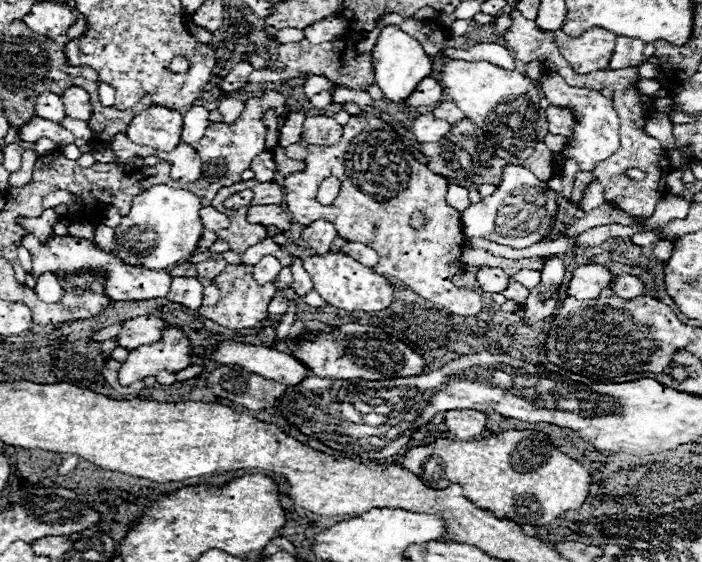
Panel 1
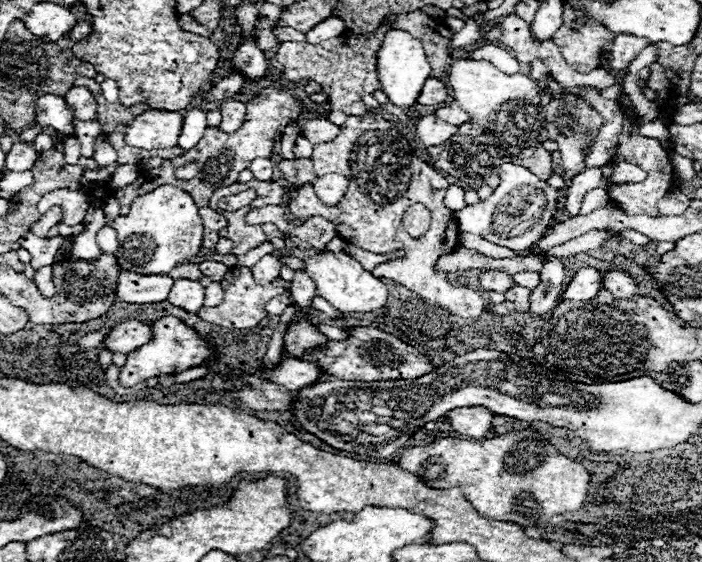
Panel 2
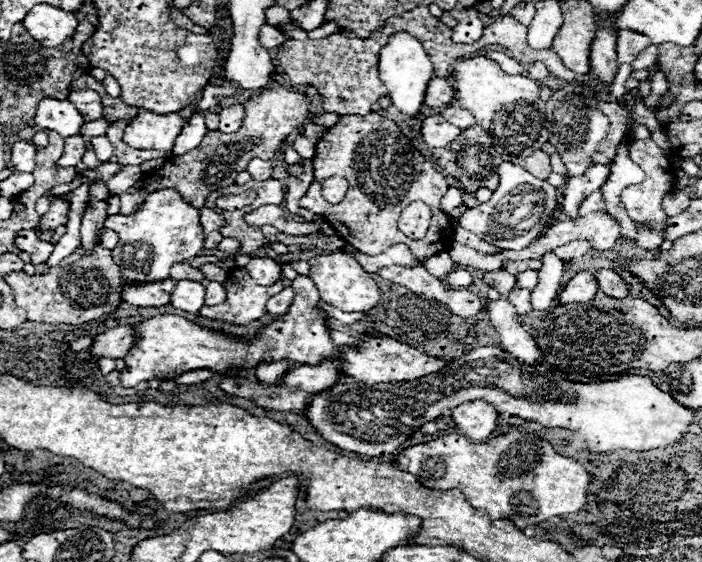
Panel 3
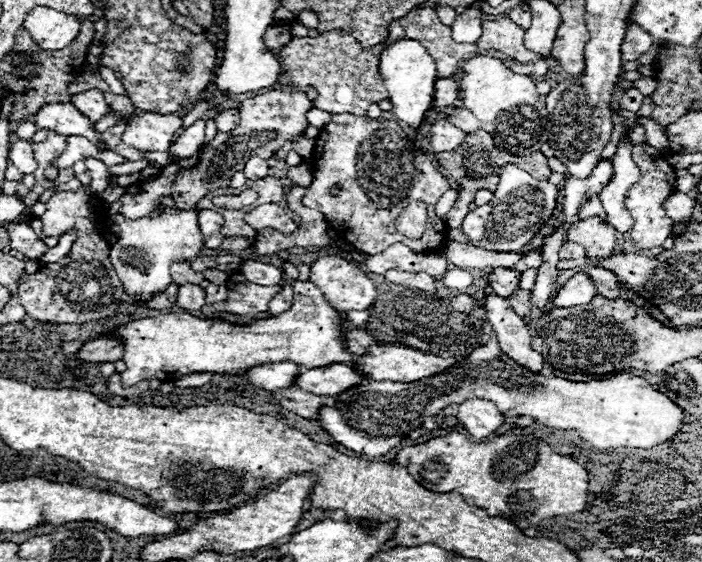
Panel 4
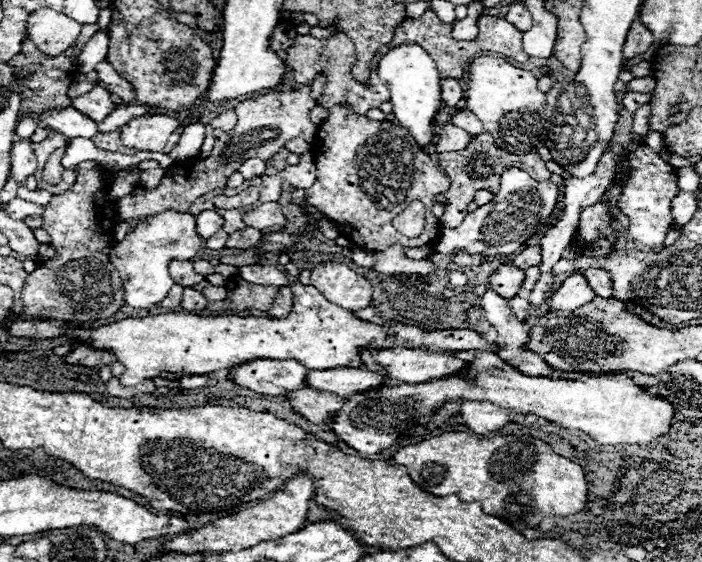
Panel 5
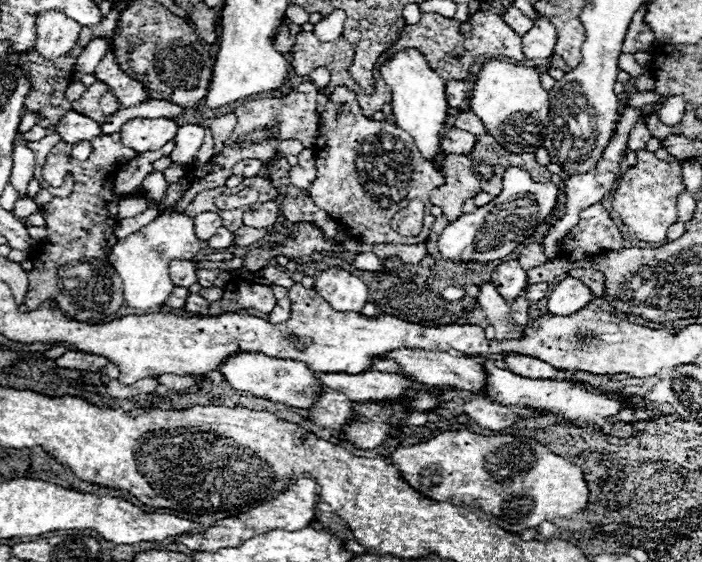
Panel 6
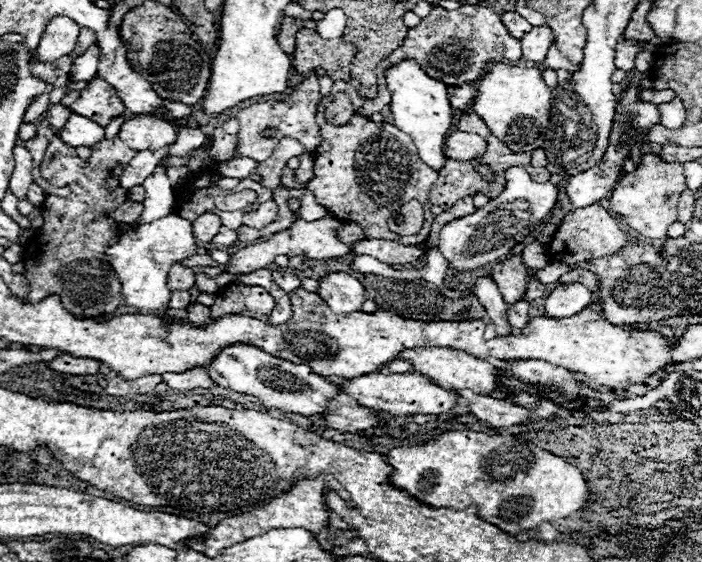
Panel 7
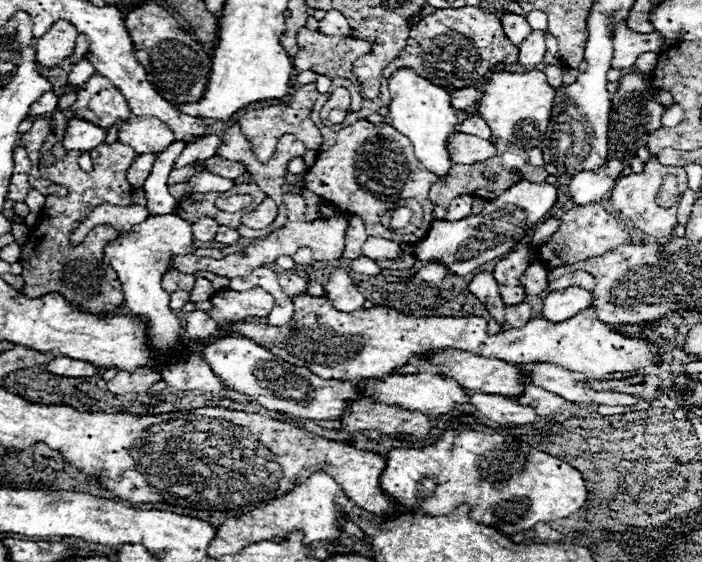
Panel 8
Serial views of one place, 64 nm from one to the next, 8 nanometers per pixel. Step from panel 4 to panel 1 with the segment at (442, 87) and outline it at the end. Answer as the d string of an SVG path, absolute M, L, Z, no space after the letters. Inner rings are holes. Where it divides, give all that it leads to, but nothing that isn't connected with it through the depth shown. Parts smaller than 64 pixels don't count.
M424 78L424 82L420 82L420 86L416 88L416 94L412 94L412 98L408 98L406 106L436 106L442 102L444 90L440 86L438 80L434 78Z

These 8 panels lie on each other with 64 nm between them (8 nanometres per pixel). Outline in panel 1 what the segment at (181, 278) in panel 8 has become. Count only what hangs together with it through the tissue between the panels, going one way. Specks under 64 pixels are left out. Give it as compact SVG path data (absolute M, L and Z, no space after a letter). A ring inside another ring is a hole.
M184 262L180 266L174 266L170 272L168 272L172 278L176 276L186 276L186 278L198 278L198 272L196 272L196 264L190 264L190 262Z

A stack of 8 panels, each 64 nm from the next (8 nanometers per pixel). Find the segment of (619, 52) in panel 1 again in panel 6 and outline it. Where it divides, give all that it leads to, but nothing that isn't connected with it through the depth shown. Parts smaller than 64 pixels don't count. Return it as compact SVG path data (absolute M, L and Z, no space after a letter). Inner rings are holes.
M642 4L640 10L636 10L630 26L628 26L628 32L624 36L624 46L622 50L624 52L642 52L642 50L648 50L652 44L654 44L654 32L650 30L650 26L644 22L644 14L646 14L646 8L648 4Z

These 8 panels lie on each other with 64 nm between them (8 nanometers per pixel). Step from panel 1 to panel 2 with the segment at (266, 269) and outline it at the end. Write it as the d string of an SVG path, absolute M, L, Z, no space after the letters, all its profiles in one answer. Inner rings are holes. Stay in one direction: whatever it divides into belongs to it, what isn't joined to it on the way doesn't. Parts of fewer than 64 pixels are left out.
M266 254L266 256L262 256L250 270L252 270L252 276L256 278L256 282L260 282L260 284L270 284L270 282L278 280L280 268L282 268L280 260L278 260L276 256L272 256L272 254Z

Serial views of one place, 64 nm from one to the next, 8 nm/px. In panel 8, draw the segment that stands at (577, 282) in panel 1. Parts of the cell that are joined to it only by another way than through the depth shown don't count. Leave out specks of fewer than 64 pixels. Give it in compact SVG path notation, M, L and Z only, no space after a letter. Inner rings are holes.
M570 286L568 290L558 290L544 298L542 318L550 322L564 322L576 316L578 312L586 310L590 304L592 304L592 294L588 290Z

